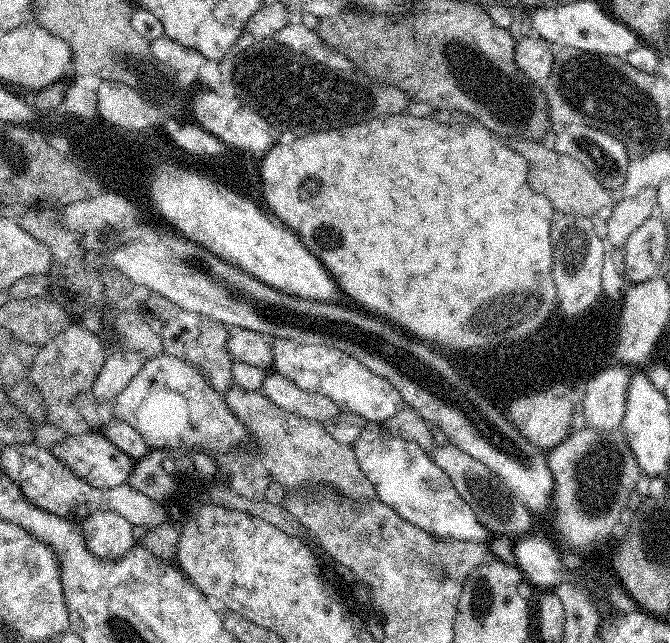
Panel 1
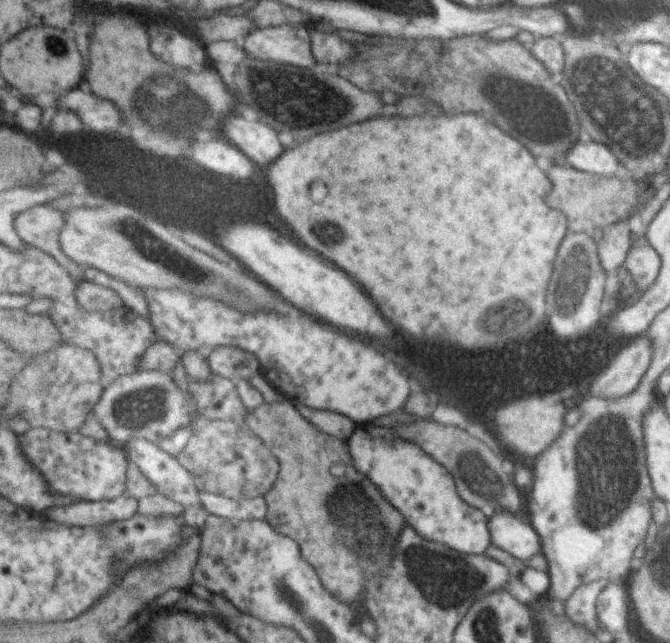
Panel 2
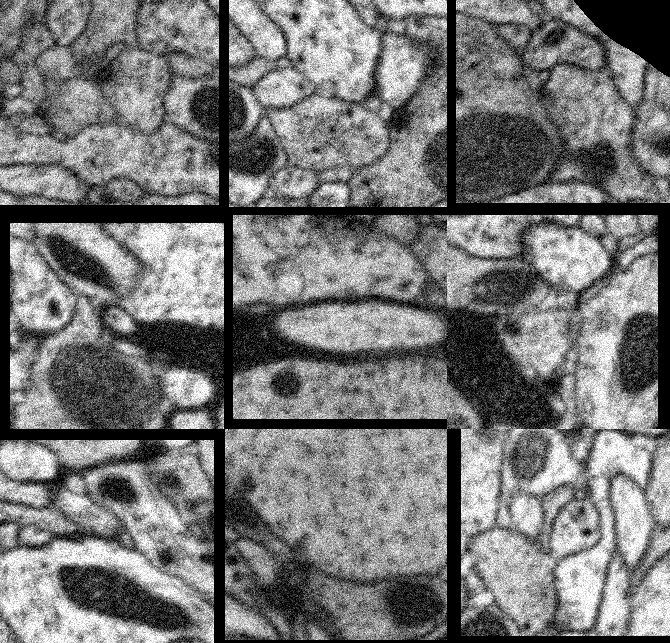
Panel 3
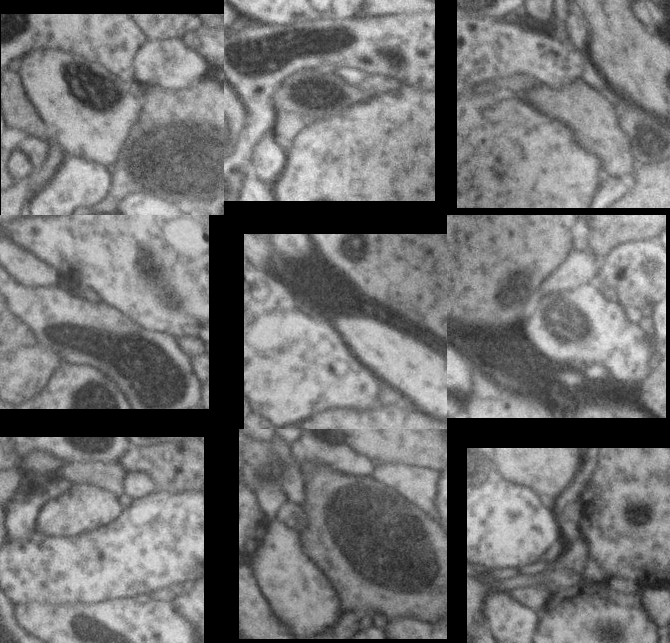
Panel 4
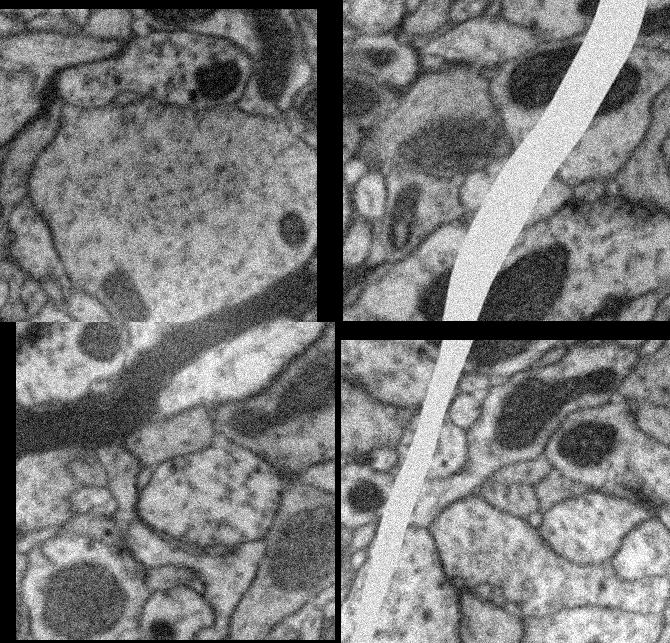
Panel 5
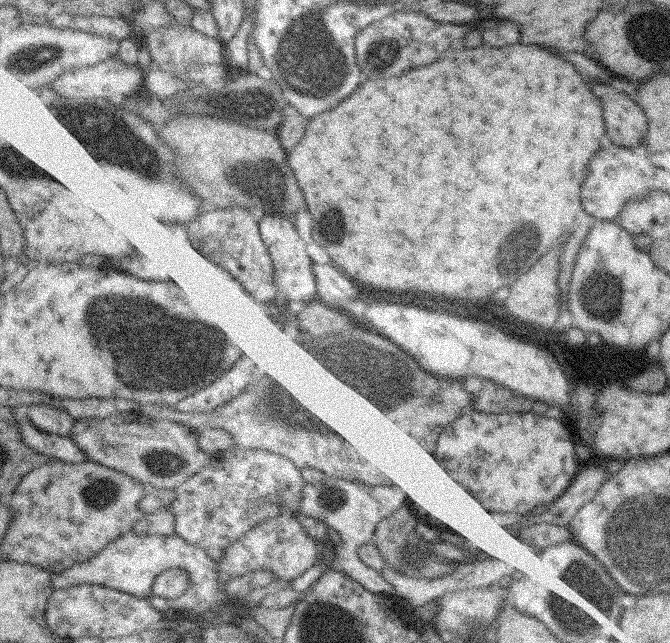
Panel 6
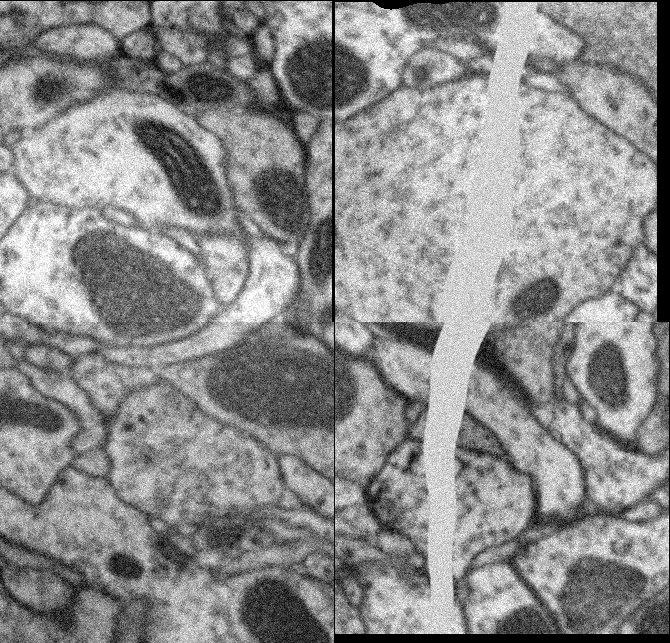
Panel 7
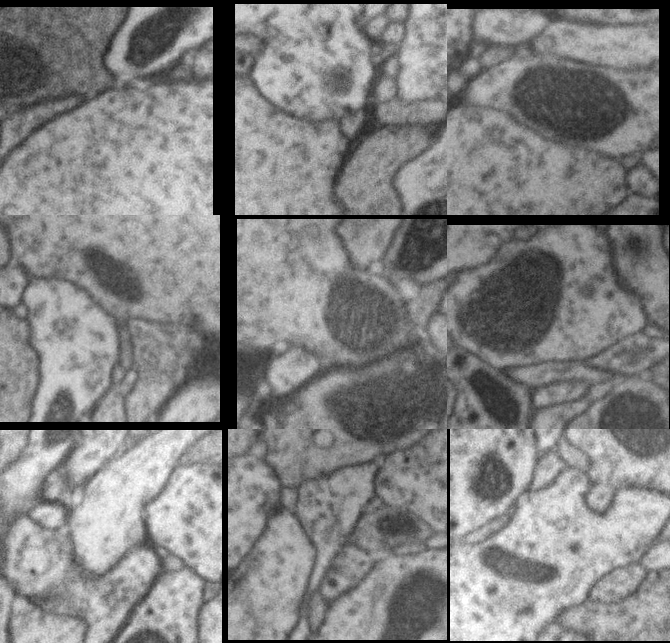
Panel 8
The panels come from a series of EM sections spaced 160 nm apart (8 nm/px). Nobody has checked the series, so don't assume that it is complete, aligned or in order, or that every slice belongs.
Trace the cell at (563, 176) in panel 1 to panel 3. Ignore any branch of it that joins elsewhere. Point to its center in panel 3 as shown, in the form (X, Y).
(516, 570)

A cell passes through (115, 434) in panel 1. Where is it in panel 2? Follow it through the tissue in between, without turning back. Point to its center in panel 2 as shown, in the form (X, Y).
(176, 482)

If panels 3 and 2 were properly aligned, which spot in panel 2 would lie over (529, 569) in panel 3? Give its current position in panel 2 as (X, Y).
(631, 220)

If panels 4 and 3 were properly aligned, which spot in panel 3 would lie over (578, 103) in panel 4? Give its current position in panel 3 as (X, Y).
(401, 626)

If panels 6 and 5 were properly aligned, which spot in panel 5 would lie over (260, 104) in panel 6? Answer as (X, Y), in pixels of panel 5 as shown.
(359, 94)

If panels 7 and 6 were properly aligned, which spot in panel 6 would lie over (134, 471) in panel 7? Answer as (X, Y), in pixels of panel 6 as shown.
(190, 522)

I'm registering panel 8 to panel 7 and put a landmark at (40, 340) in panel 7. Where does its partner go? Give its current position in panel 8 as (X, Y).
(597, 354)

